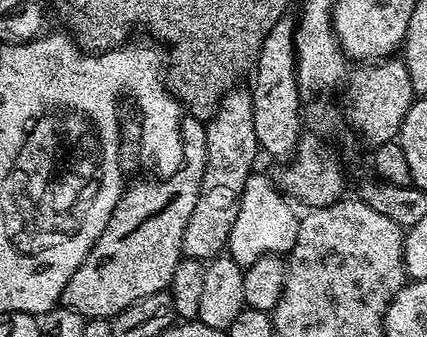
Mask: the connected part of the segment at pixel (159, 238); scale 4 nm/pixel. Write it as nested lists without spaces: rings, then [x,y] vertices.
[[[188,115],[180,122],[180,134],[184,140],[184,164],[173,177],[155,179],[156,181],[136,181],[127,186],[120,195],[120,201],[106,223],[106,231],[94,243],[86,255],[82,267],[70,275],[70,283],[62,291],[59,304],[66,309],[78,311],[86,319],[107,317],[115,319],[122,310],[146,299],[155,293],[163,293],[172,282],[175,268],[178,267],[184,248],[182,239],[186,235],[186,223],[194,215],[194,203],[198,203],[202,175],[206,167],[206,125],[196,117]]]

